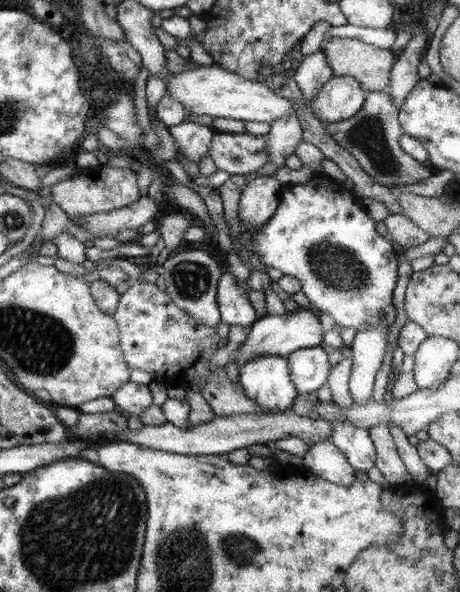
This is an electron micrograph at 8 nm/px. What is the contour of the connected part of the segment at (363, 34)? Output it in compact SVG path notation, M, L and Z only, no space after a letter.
M346 24L338 27L331 27L325 35L324 42L331 38L355 38L374 45L381 49L389 49L396 41L396 31L393 28L361 28L352 24Z

